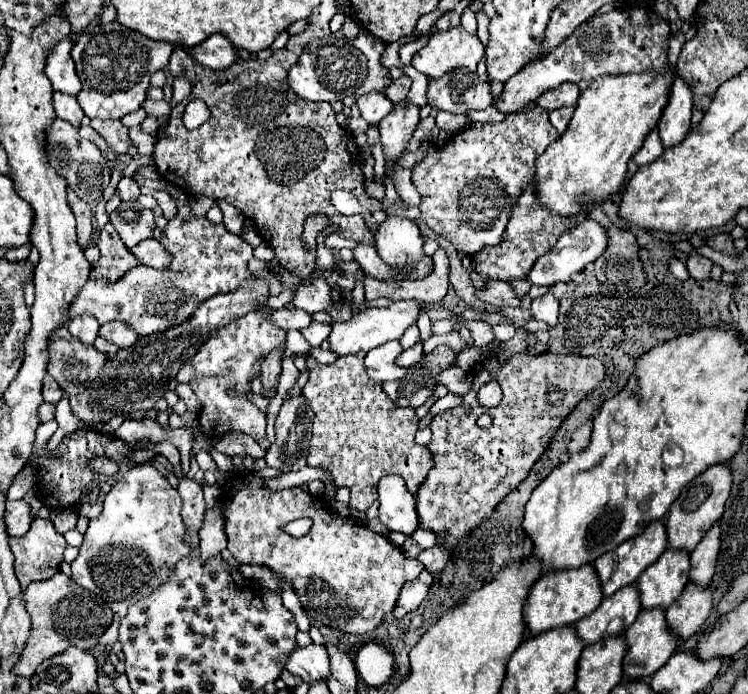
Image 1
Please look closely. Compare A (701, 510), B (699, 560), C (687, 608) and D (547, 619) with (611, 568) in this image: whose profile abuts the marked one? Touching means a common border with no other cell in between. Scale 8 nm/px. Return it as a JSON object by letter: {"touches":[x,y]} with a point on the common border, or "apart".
{"A":{"touches":[666,532]},"B":"apart","C":"apart","D":{"touches":[599,579]}}

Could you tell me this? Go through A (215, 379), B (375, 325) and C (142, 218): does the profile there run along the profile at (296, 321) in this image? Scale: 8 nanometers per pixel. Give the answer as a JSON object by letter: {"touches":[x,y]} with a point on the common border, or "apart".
{"A":{"touches":[274,322]},"B":"apart","C":"apart"}

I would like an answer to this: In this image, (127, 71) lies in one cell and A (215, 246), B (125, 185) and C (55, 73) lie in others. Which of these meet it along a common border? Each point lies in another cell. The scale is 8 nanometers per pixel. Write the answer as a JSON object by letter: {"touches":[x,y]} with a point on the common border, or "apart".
{"A":"apart","B":"apart","C":{"touches":[75,70]}}

